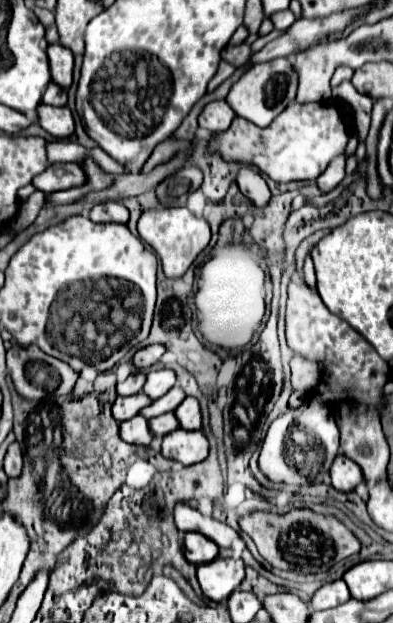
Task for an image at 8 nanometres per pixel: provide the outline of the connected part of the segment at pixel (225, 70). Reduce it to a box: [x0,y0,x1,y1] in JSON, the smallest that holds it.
[207,60,237,92]

